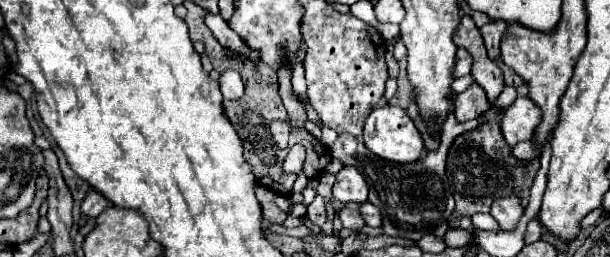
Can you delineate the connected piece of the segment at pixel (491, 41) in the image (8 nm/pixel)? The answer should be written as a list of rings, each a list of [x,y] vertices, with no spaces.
[[[486,23],[480,33],[484,37],[484,45],[488,49],[488,55],[492,61],[496,61],[500,57],[500,41],[502,41],[502,35],[508,31],[508,25],[506,23]]]

